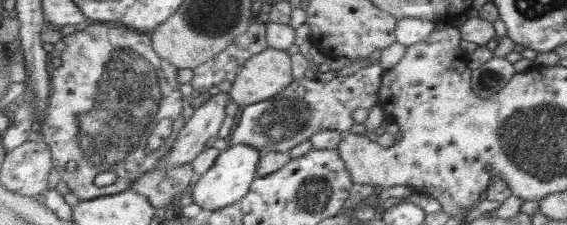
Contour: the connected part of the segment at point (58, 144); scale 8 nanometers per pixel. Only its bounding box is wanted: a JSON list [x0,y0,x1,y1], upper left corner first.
[39,21,187,200]

